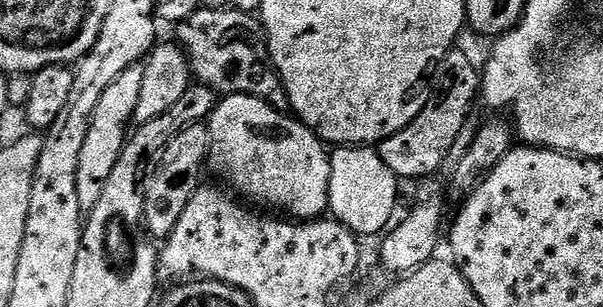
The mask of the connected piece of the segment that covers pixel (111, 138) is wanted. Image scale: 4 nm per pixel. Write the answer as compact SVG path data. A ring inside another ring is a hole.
M143 63L130 66L126 74L118 74L118 79L106 89L106 94L98 98L98 106L94 110L94 118L90 122L90 130L86 130L86 142L82 146L82 155L78 157L78 206L81 213L92 211L94 202L102 195L106 181L110 179L114 165L124 149L124 141L130 135L130 127L133 123L135 107L138 106L138 98L141 93Z

